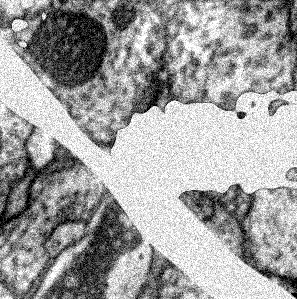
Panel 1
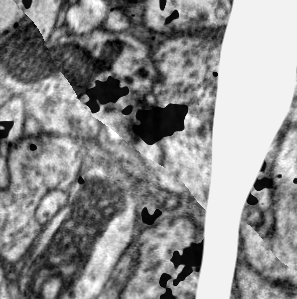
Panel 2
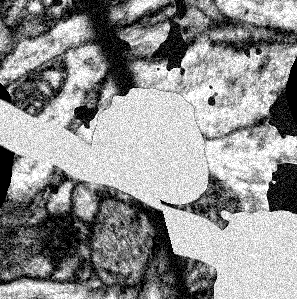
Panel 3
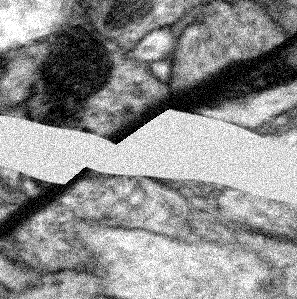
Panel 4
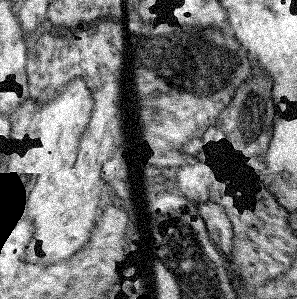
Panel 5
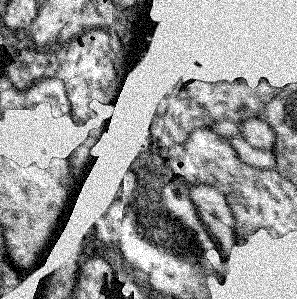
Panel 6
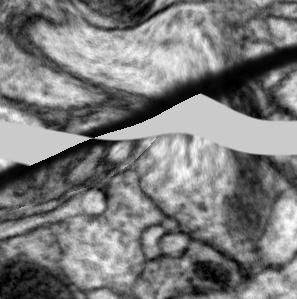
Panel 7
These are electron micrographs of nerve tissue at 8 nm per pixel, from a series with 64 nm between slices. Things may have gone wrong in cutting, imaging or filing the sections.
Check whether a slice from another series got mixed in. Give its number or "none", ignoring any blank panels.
3

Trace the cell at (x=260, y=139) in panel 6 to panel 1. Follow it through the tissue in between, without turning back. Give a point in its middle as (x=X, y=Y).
(x=40, y=147)

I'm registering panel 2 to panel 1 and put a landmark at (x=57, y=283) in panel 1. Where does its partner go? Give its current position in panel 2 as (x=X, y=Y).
(x=45, y=247)

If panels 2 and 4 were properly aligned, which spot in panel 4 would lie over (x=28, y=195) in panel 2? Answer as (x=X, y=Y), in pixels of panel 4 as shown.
(x=219, y=46)

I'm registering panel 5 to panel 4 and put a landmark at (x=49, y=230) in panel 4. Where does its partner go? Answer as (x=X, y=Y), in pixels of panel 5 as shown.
(x=72, y=64)

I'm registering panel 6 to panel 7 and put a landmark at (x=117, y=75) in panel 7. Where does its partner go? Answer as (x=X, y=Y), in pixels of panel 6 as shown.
(x=46, y=184)

